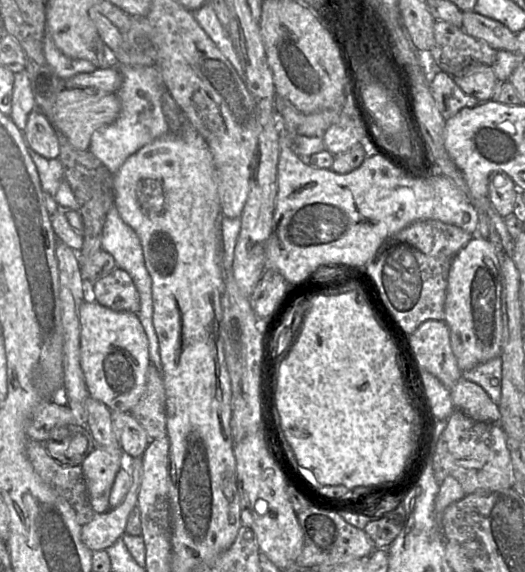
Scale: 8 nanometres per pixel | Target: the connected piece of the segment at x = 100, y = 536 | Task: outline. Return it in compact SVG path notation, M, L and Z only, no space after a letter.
M142 457L130 459L128 462L132 484L126 497L117 507L102 514L95 514L94 518L82 527L81 540L92 552L106 550L122 538L128 517L137 505L143 474Z

